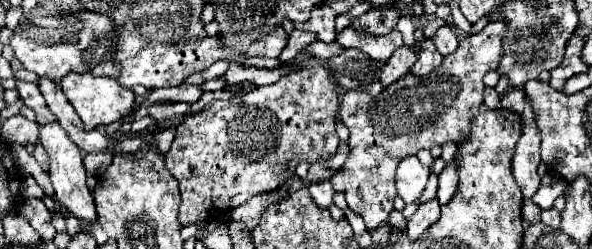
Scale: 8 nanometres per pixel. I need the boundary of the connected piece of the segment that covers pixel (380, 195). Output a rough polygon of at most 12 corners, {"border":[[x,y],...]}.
{"border":[[505,22],[461,38],[429,76],[339,106],[349,156],[331,178],[367,228],[395,170],[461,142],[501,62]]}

